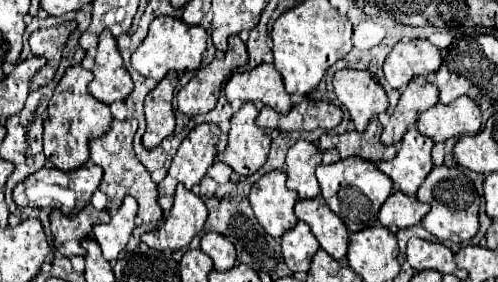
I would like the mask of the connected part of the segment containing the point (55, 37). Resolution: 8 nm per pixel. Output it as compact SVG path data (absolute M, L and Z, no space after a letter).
M70 20L70 22L58 24L58 26L52 26L52 28L44 28L44 30L36 30L36 32L30 34L32 54L44 56L48 60L46 66L32 78L32 82L36 86L44 86L52 80L54 72L58 70L64 44L66 44L68 36L74 32L74 28L76 28L76 22Z

